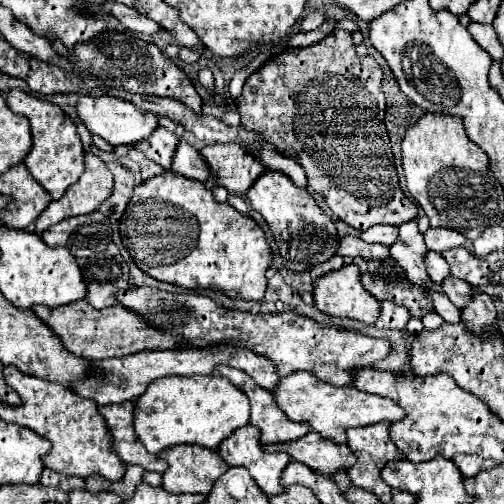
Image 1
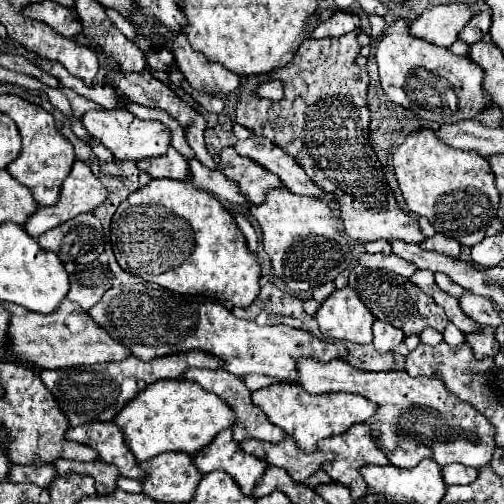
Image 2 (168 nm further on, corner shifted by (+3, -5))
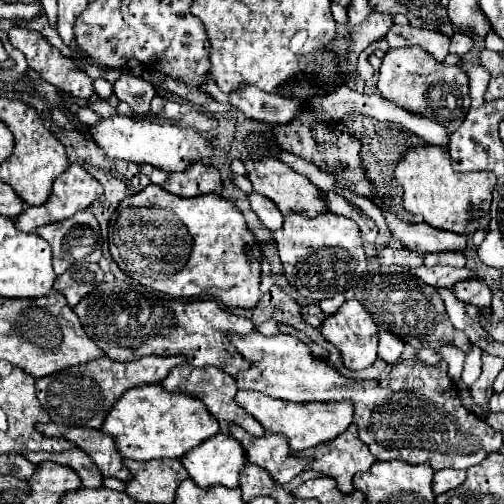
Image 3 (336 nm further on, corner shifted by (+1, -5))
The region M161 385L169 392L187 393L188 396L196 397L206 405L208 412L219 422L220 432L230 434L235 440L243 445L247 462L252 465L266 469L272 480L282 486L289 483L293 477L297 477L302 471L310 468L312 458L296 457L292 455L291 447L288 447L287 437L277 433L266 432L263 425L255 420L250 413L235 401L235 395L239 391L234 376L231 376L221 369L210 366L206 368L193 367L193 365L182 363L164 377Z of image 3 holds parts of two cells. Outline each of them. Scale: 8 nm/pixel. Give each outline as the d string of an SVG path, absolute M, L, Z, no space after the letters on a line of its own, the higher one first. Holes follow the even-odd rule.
M188 362L182 363L171 370L167 377L164 377L161 385L169 392L187 393L188 396L200 399L206 405L208 412L211 412L211 416L219 422L220 432L230 434L230 425L235 424L255 437L263 437L266 434L263 425L260 425L255 417L252 417L235 401L235 395L239 391L236 380L234 376L221 371L221 369L216 369L213 366L199 368L193 367Z
M235 424L230 425L230 435L243 445L247 462L266 469L272 480L280 486L310 468L312 458L292 455L284 435L266 432L263 437L255 437Z

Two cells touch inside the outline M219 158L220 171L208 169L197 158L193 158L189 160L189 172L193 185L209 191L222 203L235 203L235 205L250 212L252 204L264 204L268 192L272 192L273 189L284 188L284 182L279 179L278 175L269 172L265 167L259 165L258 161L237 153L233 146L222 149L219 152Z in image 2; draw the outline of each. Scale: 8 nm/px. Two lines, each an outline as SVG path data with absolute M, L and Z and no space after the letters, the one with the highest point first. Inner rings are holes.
M233 146L219 152L220 169L228 179L235 181L248 201L255 205L264 204L268 192L284 188L278 175L235 151Z
M193 158L189 160L189 172L191 182L199 189L209 191L222 203L235 203L250 212L252 203L245 197L237 183L228 179L221 170L208 169L197 158Z

